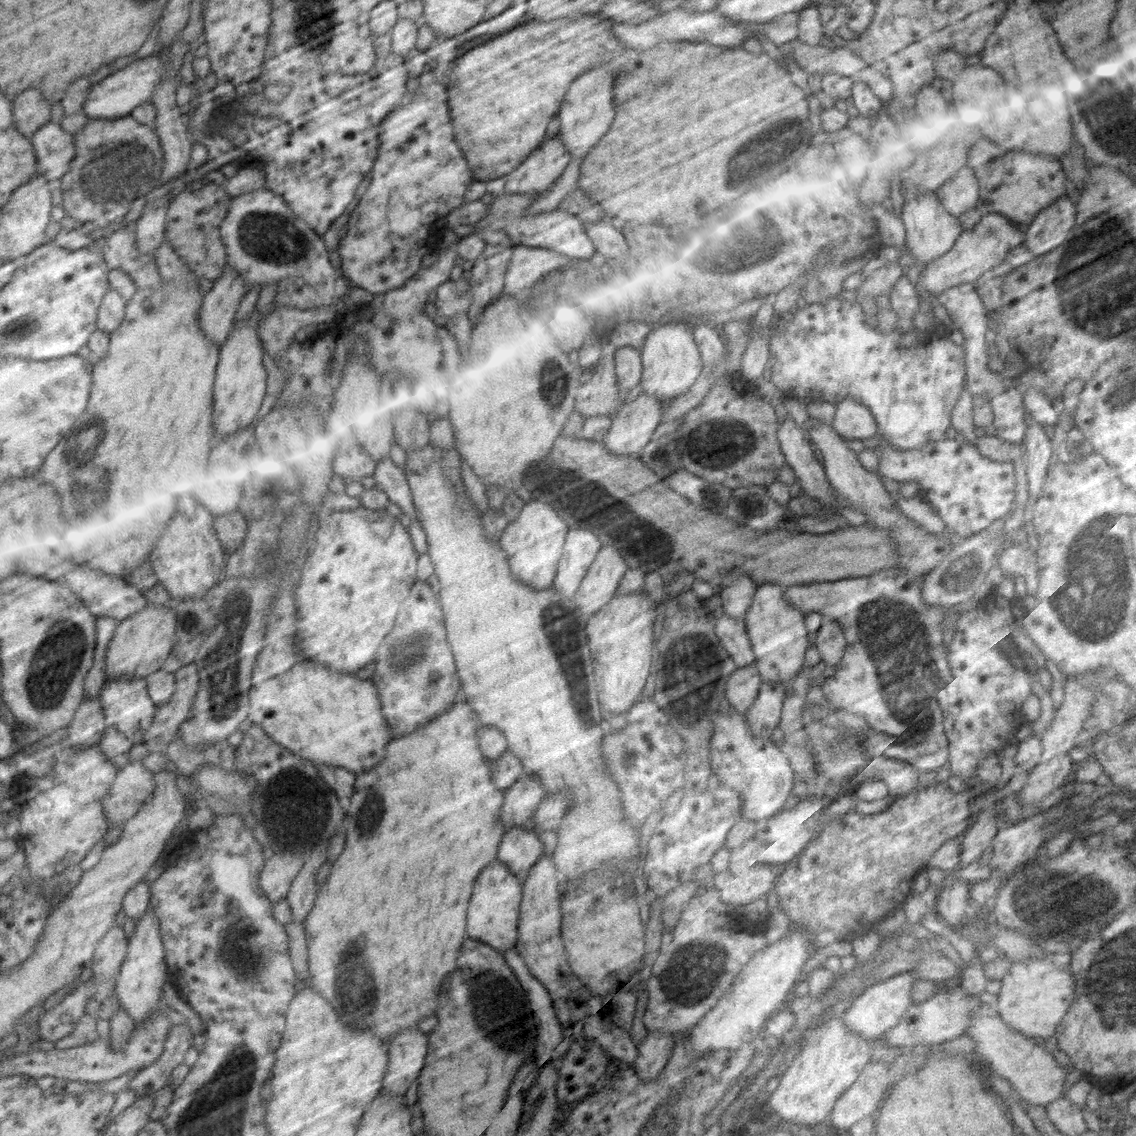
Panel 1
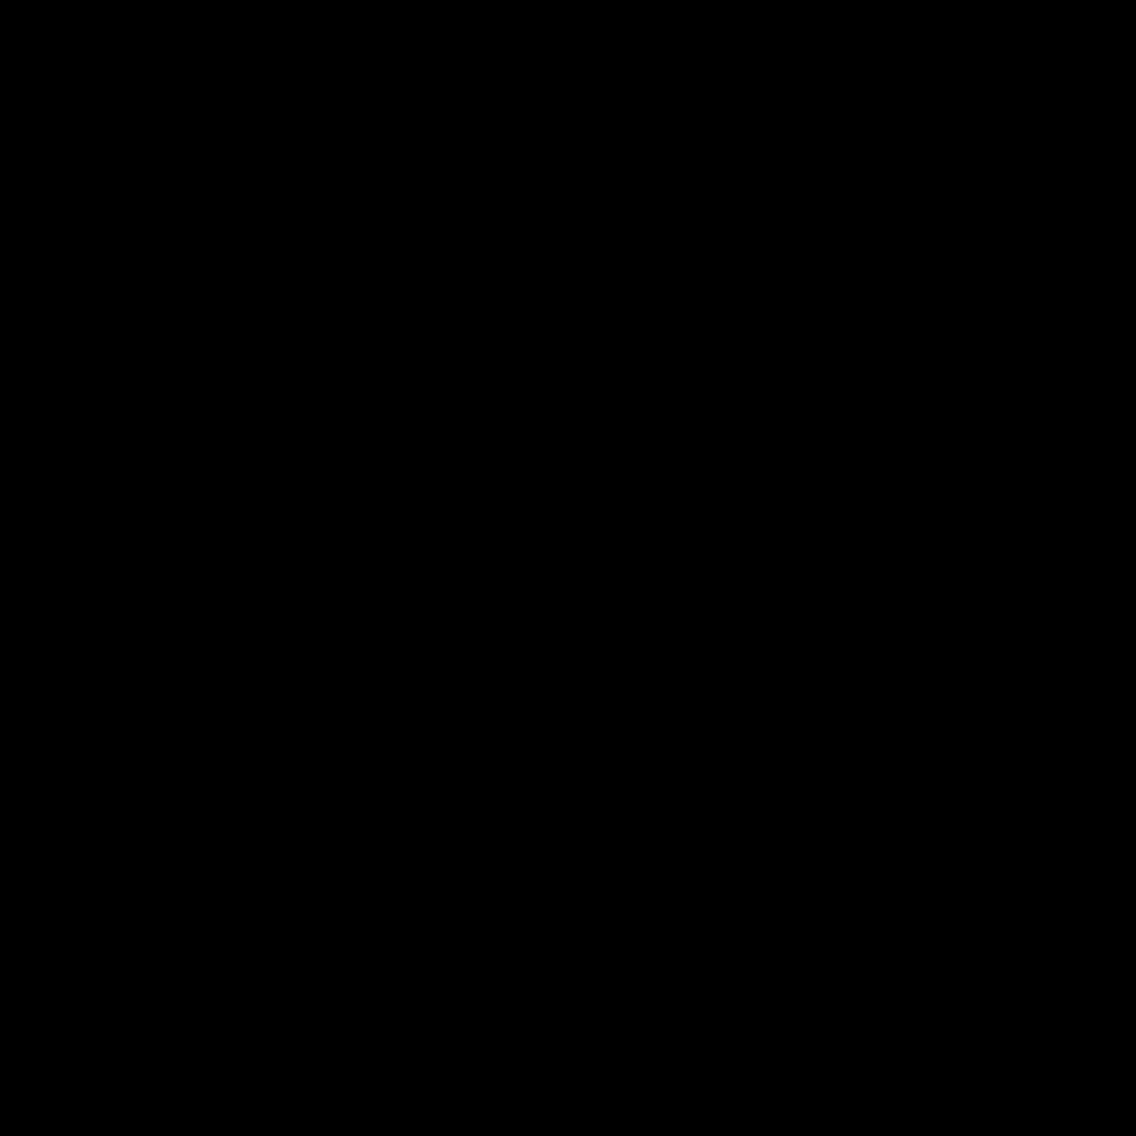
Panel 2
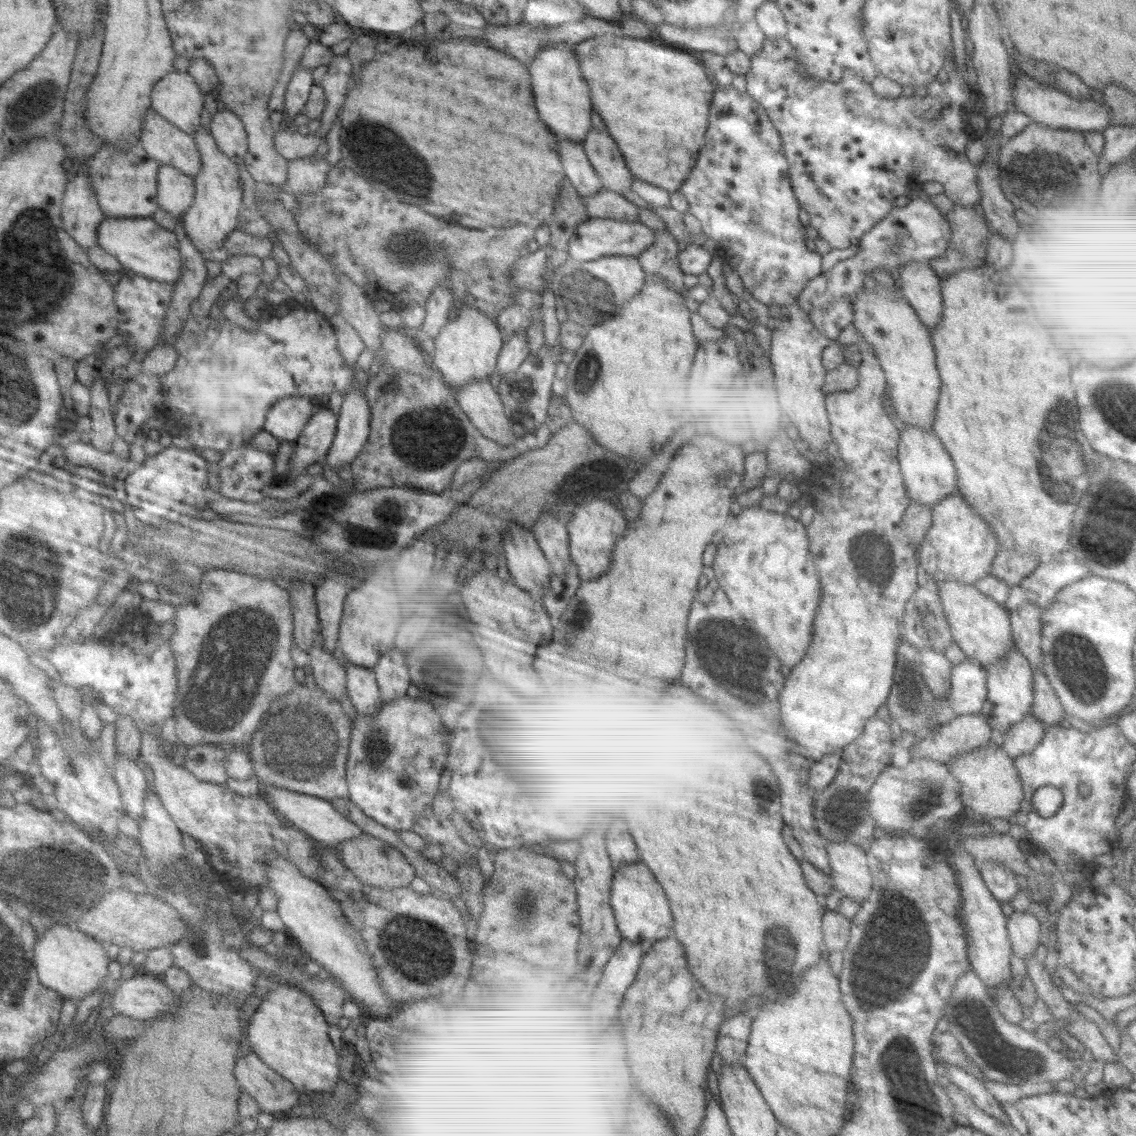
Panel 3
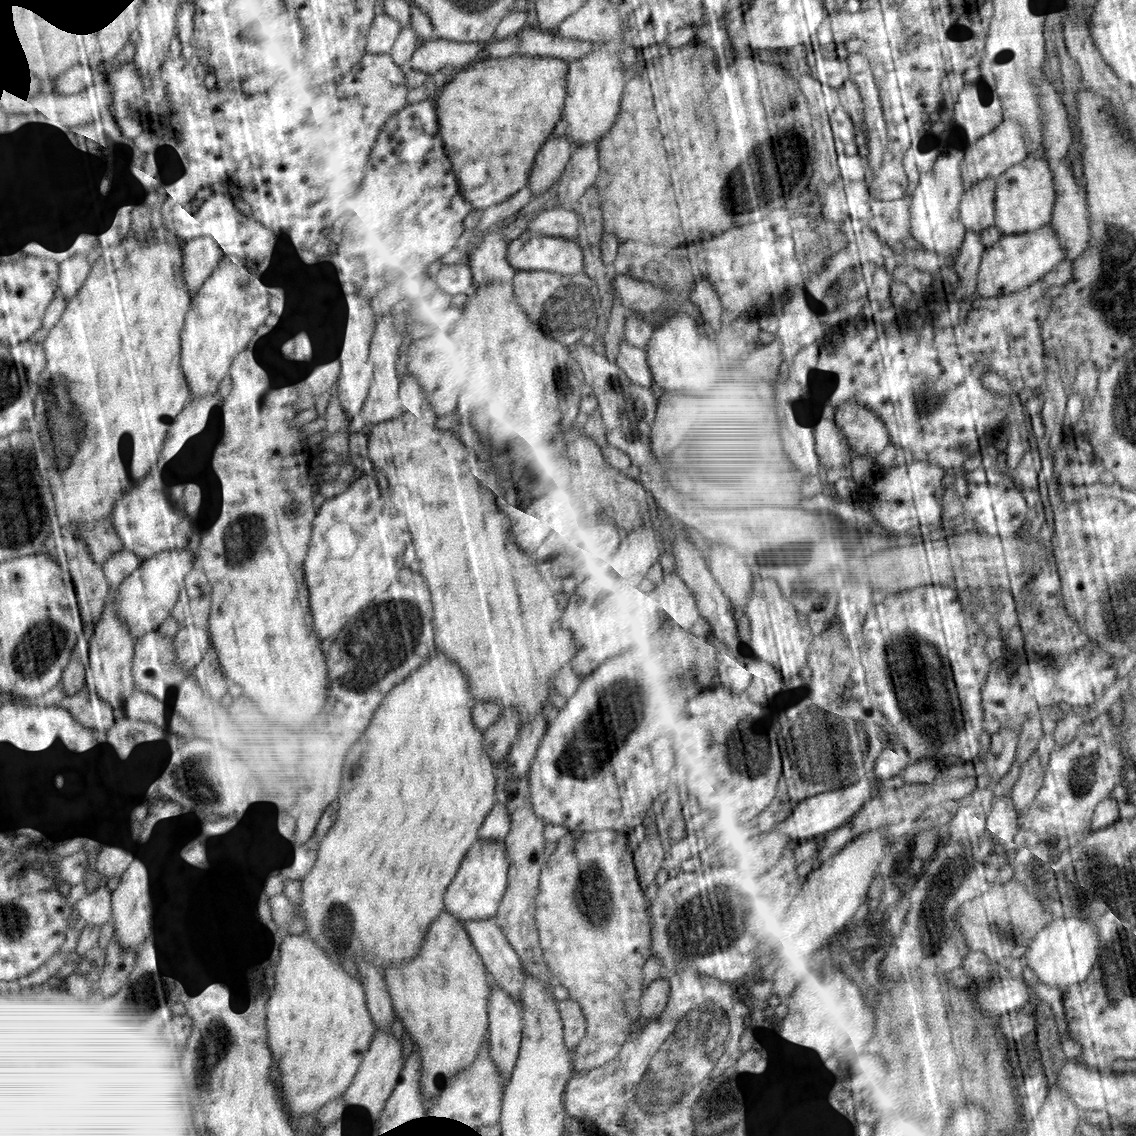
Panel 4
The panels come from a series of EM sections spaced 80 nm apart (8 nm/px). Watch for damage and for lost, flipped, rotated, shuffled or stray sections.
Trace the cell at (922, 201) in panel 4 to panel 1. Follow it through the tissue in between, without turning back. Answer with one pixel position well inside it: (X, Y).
(929, 230)

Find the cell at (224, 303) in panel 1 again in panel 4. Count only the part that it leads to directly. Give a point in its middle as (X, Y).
(200, 256)

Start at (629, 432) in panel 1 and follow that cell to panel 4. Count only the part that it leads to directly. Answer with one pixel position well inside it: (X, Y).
(676, 413)

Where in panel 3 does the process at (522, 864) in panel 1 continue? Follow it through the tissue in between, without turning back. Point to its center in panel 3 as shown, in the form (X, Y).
(620, 846)

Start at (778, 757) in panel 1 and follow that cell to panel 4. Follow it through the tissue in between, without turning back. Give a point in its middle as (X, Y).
(727, 750)

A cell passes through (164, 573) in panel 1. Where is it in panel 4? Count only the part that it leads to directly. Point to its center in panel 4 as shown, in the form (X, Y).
(151, 518)

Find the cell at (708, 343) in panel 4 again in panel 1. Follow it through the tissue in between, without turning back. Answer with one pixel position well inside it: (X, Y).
(671, 360)

